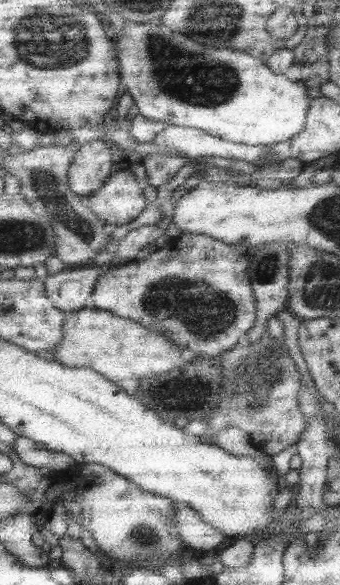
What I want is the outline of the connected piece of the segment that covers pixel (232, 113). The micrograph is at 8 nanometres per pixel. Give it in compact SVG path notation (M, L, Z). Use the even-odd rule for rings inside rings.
M135 23L119 32L117 46L118 72L120 82L131 94L134 101L133 112L144 116L151 122L166 126L187 126L205 130L221 140L246 146L267 146L291 140L303 131L311 99L306 85L289 79L285 74L275 74L263 59L255 58L243 51L199 46L191 38L171 32L165 26L151 28L149 24Z

